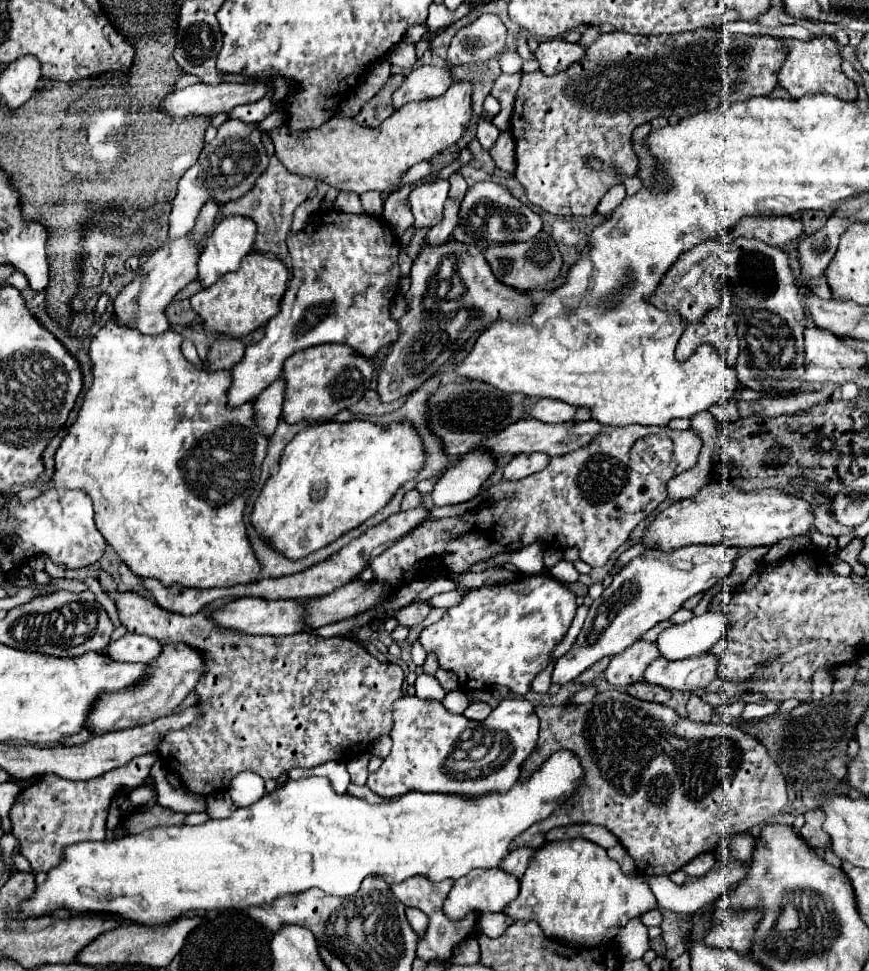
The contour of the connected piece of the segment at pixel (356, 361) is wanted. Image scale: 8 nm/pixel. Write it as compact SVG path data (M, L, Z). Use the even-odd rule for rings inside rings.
M315 345L291 355L285 365L281 379L285 381L285 401L281 409L283 421L331 421L339 411L357 403L369 389L373 379L373 361L357 355L349 345Z

